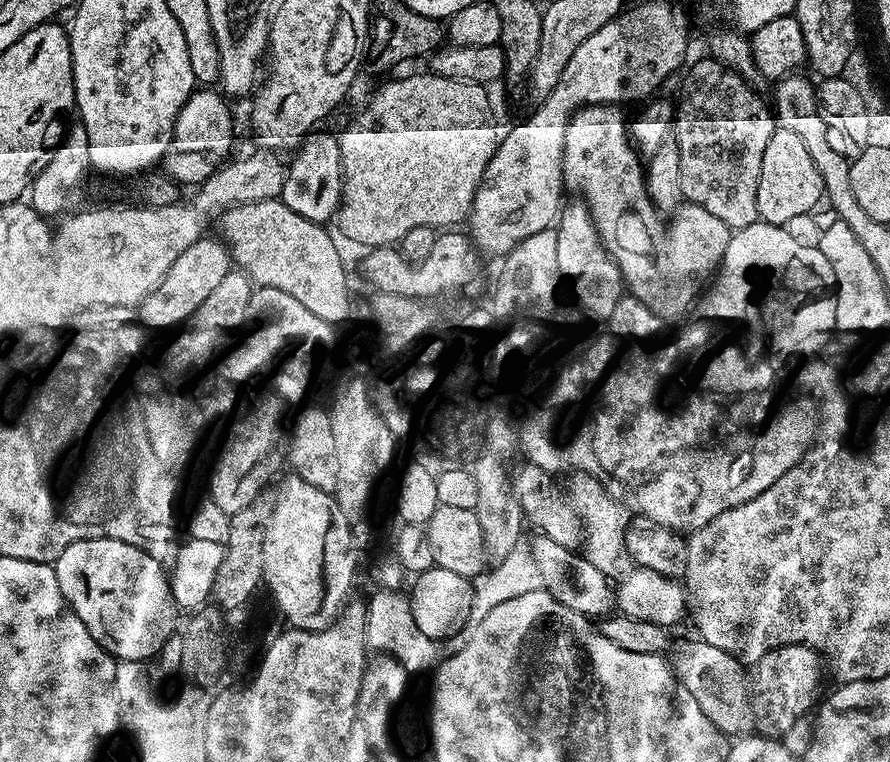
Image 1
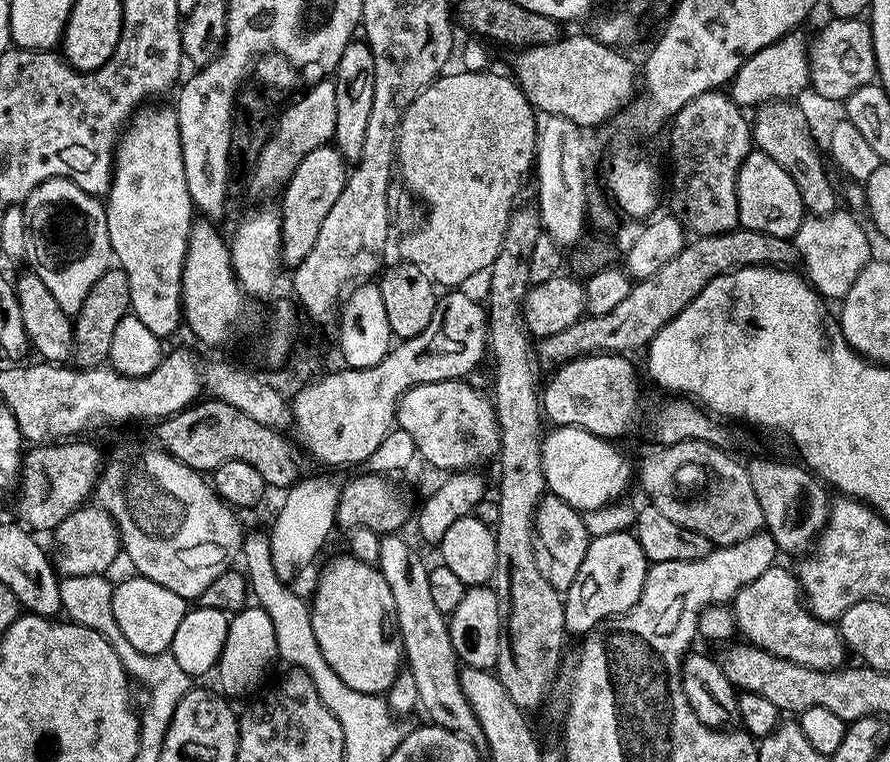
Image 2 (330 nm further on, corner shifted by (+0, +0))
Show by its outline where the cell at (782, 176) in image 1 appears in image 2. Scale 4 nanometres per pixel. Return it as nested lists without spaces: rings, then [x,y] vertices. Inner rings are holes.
[[[753,150],[742,162],[738,170],[736,183],[738,194],[739,227],[749,228],[762,234],[770,234],[783,240],[795,237],[798,226],[802,226],[805,218],[802,194],[798,194],[798,186],[794,186],[794,178],[774,162],[765,152]]]

